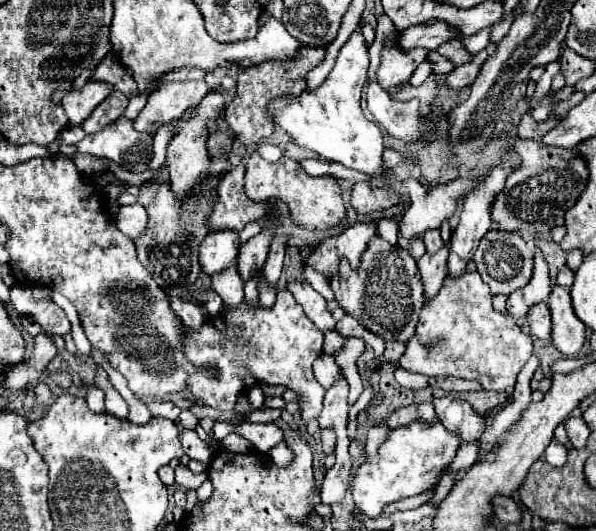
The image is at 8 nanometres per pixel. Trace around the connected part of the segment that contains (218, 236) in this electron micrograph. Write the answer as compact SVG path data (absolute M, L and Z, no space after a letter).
M213 231L199 245L201 271L213 279L217 273L229 269L237 259L239 237L233 231Z

